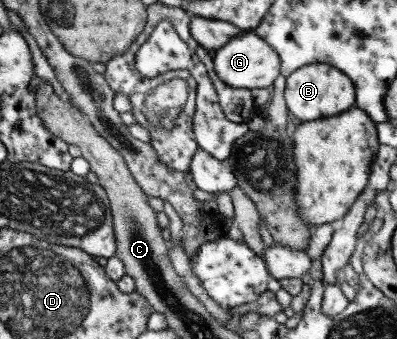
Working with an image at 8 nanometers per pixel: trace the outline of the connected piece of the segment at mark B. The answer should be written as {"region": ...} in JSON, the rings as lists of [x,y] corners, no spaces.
{"region":[[[324,63],[299,67],[285,78],[283,92],[286,109],[301,122],[327,118],[350,108],[355,103],[352,81],[342,71]]]}

